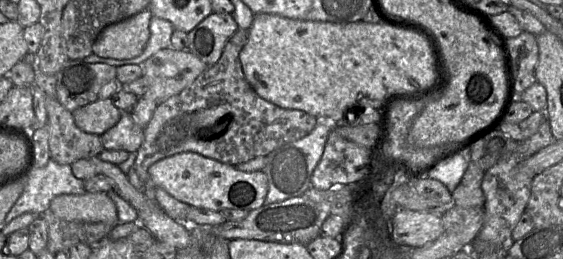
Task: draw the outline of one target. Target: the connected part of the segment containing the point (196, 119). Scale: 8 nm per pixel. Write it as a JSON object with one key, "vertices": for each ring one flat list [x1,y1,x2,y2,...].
{"vertices":[[238,29,226,42,219,60,206,68,180,93,157,104,150,121,143,130,143,142,136,151,133,168,142,182,148,201,157,205,155,185,148,168,155,162,181,152,194,152,218,162,236,166,256,157,266,157,277,148,308,135,317,125,318,118,301,110,280,108,260,98,249,85,242,71,239,53,248,39,248,31]]}

